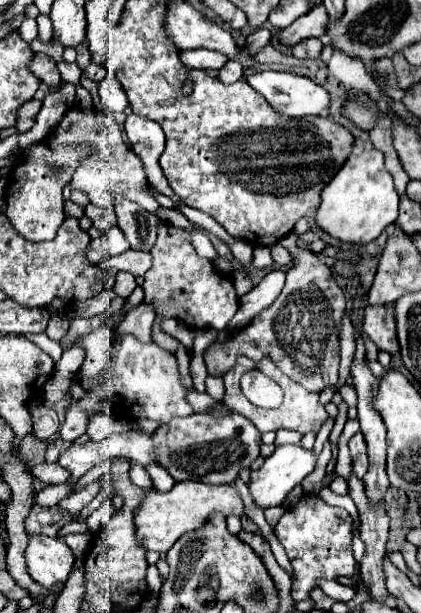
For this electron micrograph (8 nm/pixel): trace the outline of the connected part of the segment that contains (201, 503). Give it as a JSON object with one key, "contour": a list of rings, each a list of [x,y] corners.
{"contour":[[[183,481],[175,483],[175,487],[169,493],[155,491],[155,495],[147,495],[147,499],[139,507],[139,513],[135,515],[139,543],[149,551],[167,553],[181,535],[201,529],[213,513],[223,513],[225,517],[229,515],[241,517],[245,513],[245,505],[235,483],[209,485],[203,481]]]}

